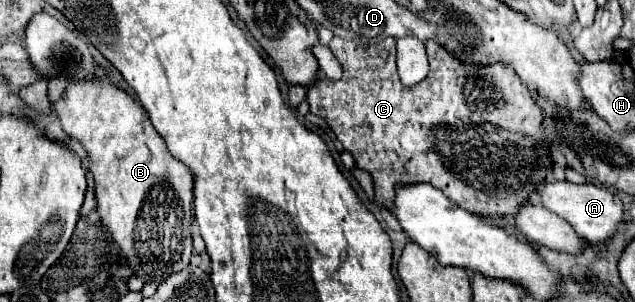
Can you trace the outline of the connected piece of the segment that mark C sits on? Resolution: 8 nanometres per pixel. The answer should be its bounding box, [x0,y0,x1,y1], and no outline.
[307,38,551,216]

